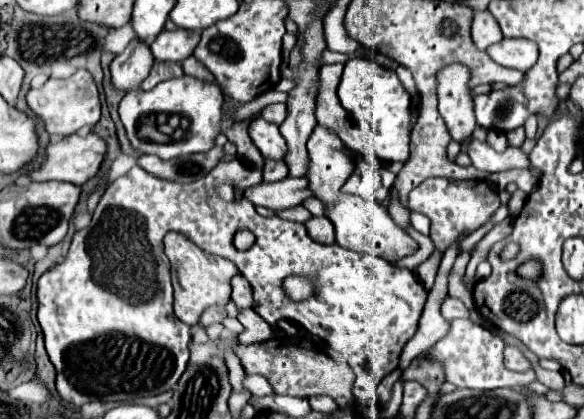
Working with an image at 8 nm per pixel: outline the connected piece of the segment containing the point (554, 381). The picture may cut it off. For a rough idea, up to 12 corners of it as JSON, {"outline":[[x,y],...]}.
{"outline":[[526,352],[532,360],[536,378],[550,390],[564,390],[564,378],[560,372],[542,370],[536,358]]}

